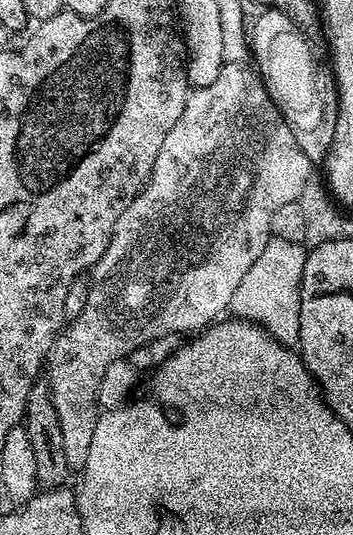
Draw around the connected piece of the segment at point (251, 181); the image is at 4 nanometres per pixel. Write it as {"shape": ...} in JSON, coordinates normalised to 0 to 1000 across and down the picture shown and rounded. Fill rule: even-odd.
{"shape":[[[643,118],[601,159],[541,168],[530,176],[521,211],[510,211],[510,226],[499,226],[499,234],[476,241],[476,256],[465,256],[465,271],[453,271],[453,286],[442,292],[442,308],[431,316],[425,333],[414,336],[411,350],[351,391],[340,413],[329,413],[329,428],[306,450],[306,465],[295,465],[295,477],[261,503],[238,585],[227,585],[227,593],[195,598],[193,609],[156,634],[142,652],[136,707],[144,742],[156,753],[159,779],[167,781],[181,854],[198,877],[229,877],[249,862],[249,839],[261,834],[261,809],[272,802],[272,787],[283,774],[278,729],[283,727],[283,705],[295,705],[295,690],[306,690],[317,675],[360,669],[391,647],[428,639],[436,632],[465,630],[467,624],[499,624],[516,630],[524,628],[524,619],[561,622],[598,609],[632,587],[626,581],[637,583],[649,576],[657,548],[680,540],[680,525],[691,520],[691,510],[714,503],[714,488],[725,488],[725,480],[748,473],[748,458],[759,458],[771,443],[765,422],[782,391],[819,379],[841,379],[858,370],[856,355],[864,353],[867,340],[878,335],[884,307],[873,301],[873,293],[861,293],[861,279],[839,271],[839,256],[827,256],[824,237],[813,234],[810,221],[793,213],[782,194],[759,181],[739,148],[711,127],[705,133],[700,125],[683,118]]]}

